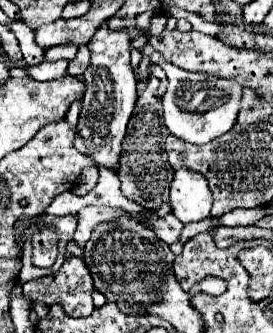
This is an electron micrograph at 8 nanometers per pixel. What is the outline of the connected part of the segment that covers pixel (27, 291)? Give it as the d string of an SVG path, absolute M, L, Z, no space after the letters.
M80 257L66 259L60 271L52 277L32 279L24 285L24 295L28 299L44 301L46 305L60 301L70 317L88 317L94 311L92 291L94 285L90 271Z

